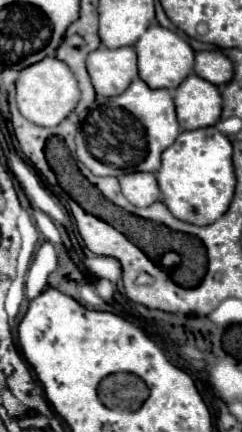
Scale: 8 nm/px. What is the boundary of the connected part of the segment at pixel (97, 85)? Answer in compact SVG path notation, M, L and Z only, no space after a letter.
M100 46L88 54L86 68L98 96L118 96L138 78L136 50L132 46L116 50Z

